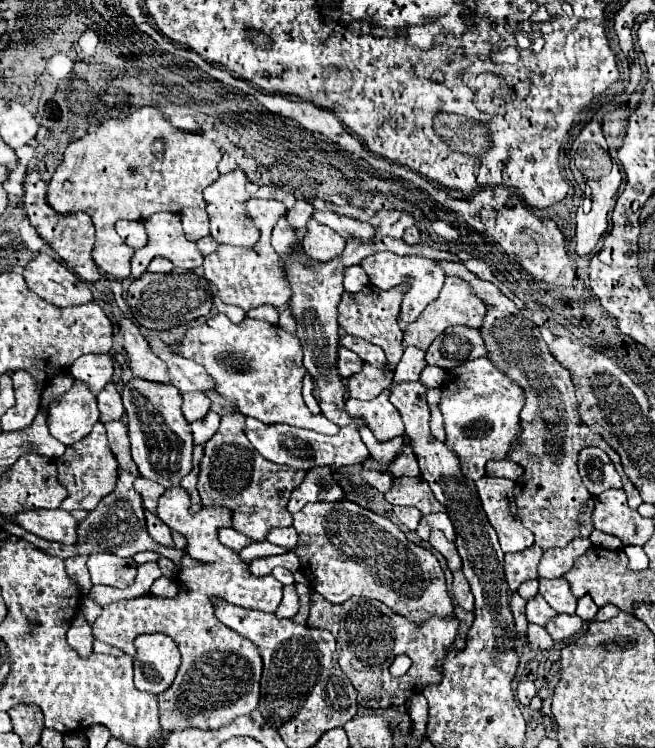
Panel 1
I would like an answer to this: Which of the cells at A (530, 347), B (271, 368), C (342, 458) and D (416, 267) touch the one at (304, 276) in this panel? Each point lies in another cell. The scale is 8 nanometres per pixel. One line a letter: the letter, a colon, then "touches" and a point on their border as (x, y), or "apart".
A: touches (447, 259)
B: touches (302, 351)
C: touches (347, 424)
D: touches (397, 253)

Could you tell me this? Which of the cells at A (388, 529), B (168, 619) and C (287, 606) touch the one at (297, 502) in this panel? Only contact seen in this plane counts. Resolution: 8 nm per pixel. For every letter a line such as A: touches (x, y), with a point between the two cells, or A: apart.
A: touches (315, 501)
B: apart
C: apart

